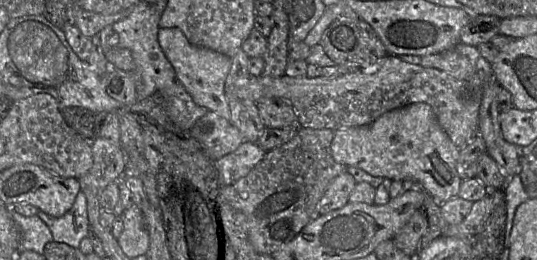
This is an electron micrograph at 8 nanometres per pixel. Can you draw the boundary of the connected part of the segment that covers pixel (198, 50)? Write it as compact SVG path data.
M161 28L158 33L159 44L174 67L176 75L194 102L231 120L231 111L225 92L225 83L231 68L231 58L220 52L191 44L178 28Z

